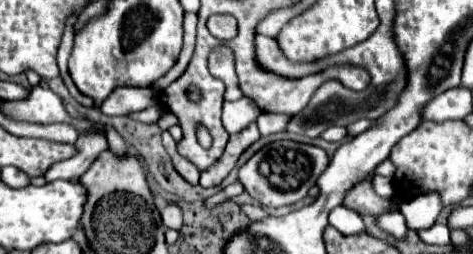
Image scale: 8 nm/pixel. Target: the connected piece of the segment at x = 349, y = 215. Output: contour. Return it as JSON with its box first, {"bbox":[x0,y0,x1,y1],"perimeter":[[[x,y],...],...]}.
{"bbox":[329,205,367,235],"perimeter":[[[339,205],[329,213],[329,225],[333,225],[339,233],[343,235],[359,235],[359,233],[367,233],[367,227],[363,223],[363,219],[355,213],[349,211],[347,207]]]}

